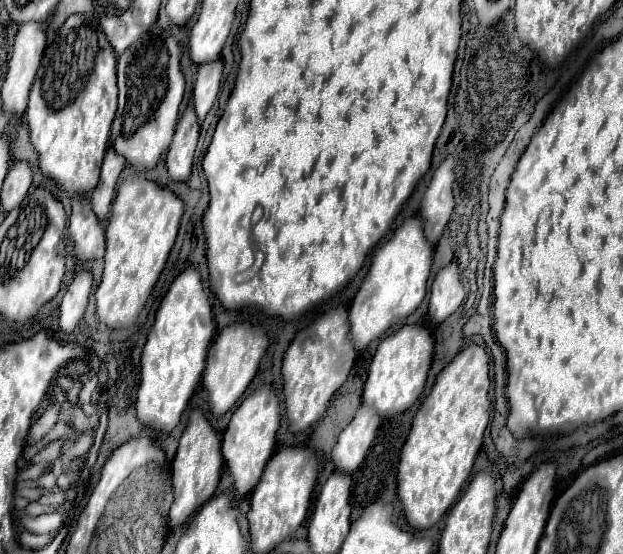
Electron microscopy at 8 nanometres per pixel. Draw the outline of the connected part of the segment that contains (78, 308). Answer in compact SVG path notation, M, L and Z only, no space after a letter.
M79 271L77 277L73 279L73 283L69 285L69 289L61 301L61 307L59 307L59 327L63 333L71 335L75 331L75 327L79 325L79 321L87 309L91 285L93 285L91 271Z

